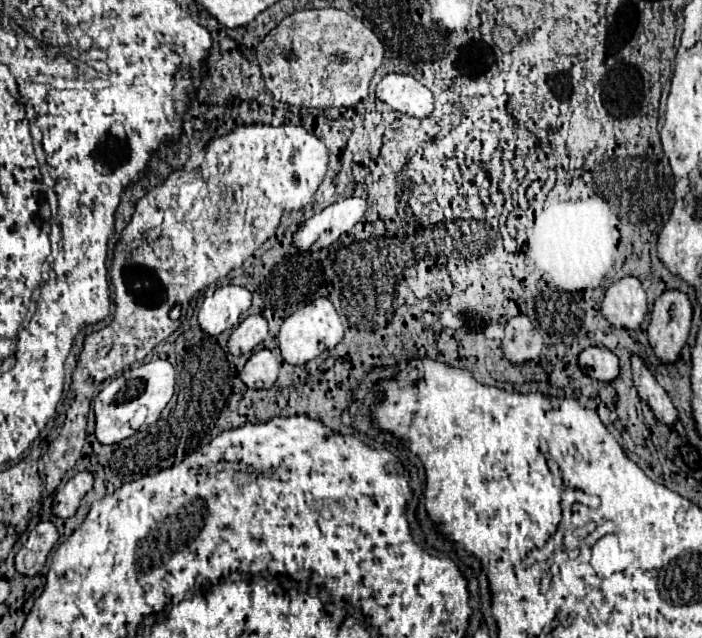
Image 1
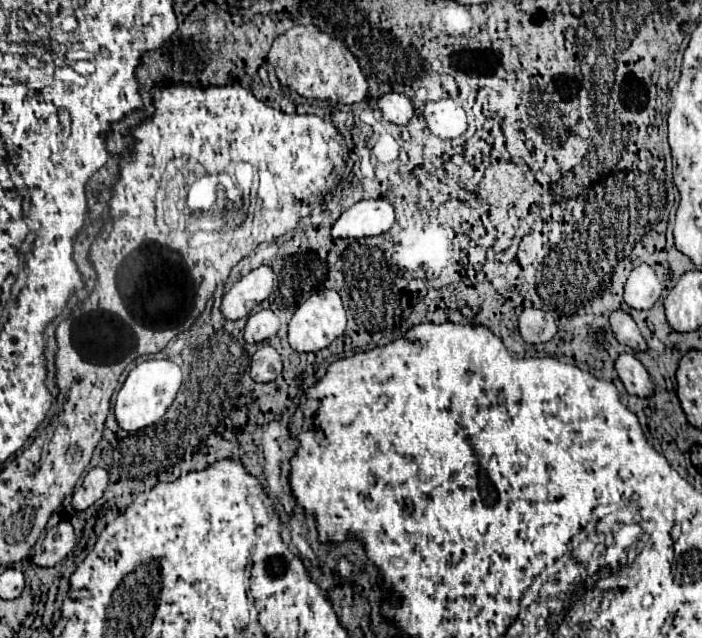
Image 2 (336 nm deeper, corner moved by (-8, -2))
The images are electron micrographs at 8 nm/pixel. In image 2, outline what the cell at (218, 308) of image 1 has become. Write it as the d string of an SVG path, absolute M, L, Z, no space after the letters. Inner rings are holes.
M260 266L246 274L240 282L236 282L222 298L222 314L226 320L248 318L262 300L266 300L272 292L272 268Z

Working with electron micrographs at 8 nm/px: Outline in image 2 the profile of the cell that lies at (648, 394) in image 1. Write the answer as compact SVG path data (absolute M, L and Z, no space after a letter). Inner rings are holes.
M622 310L612 312L612 316L610 316L610 326L612 326L612 330L614 330L614 334L616 334L616 338L618 338L620 344L632 346L634 350L640 350L640 352L648 350L646 340L642 338L642 334L640 334L640 330L638 330L638 326L636 326L636 322L632 320L630 314L626 314L626 312L622 312Z

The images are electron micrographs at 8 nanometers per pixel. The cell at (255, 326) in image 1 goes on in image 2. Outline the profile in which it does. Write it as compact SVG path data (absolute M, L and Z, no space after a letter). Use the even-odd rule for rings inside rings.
M258 310L248 318L244 328L244 340L248 344L264 344L280 328L280 320L272 310Z

